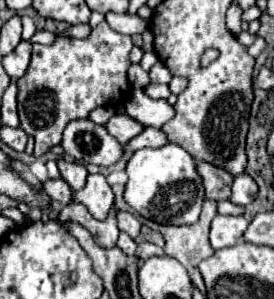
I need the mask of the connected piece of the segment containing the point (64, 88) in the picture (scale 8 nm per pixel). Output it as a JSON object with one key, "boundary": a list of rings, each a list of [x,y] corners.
{"boundary":[[[107,21],[93,27],[87,39],[61,37],[51,45],[33,45],[33,57],[27,73],[17,81],[21,129],[35,139],[35,157],[61,143],[65,125],[73,119],[85,119],[99,105],[121,105],[129,97],[127,69],[131,37],[109,27]]]}

